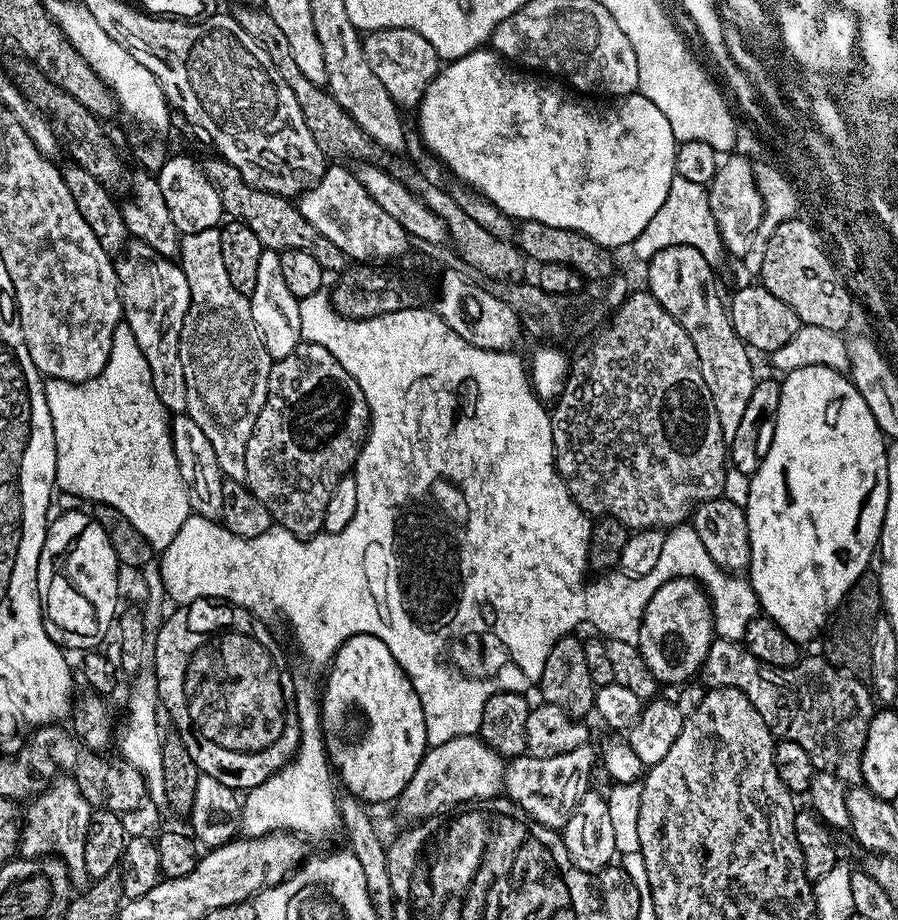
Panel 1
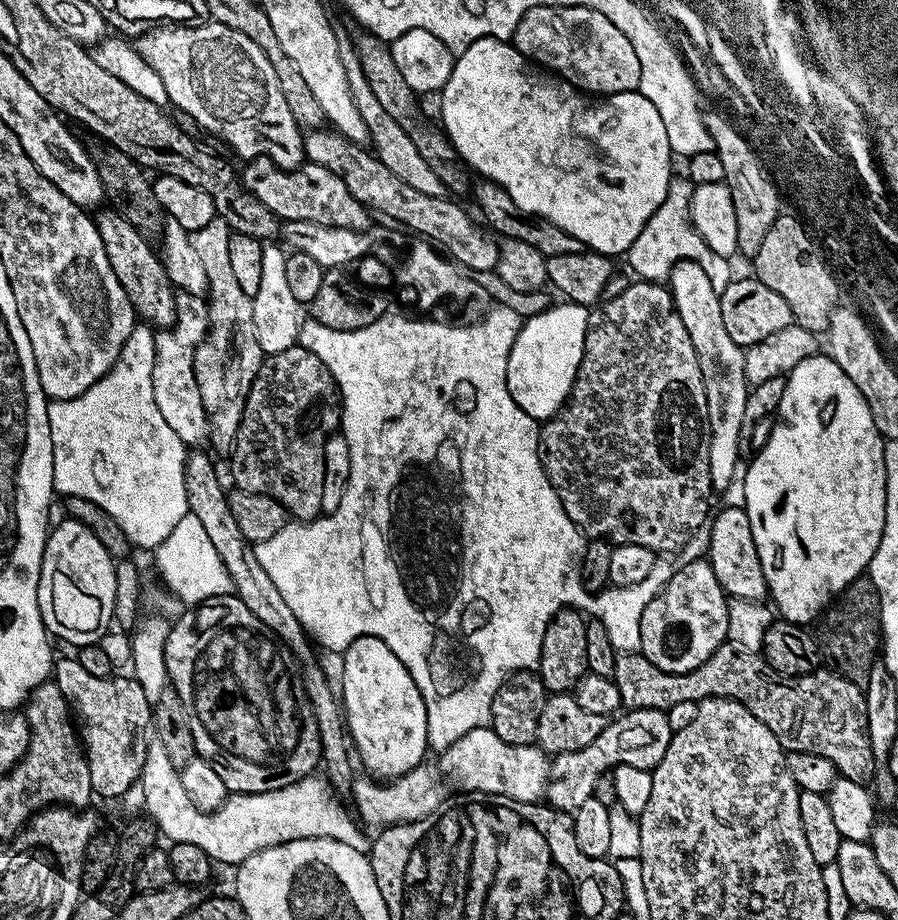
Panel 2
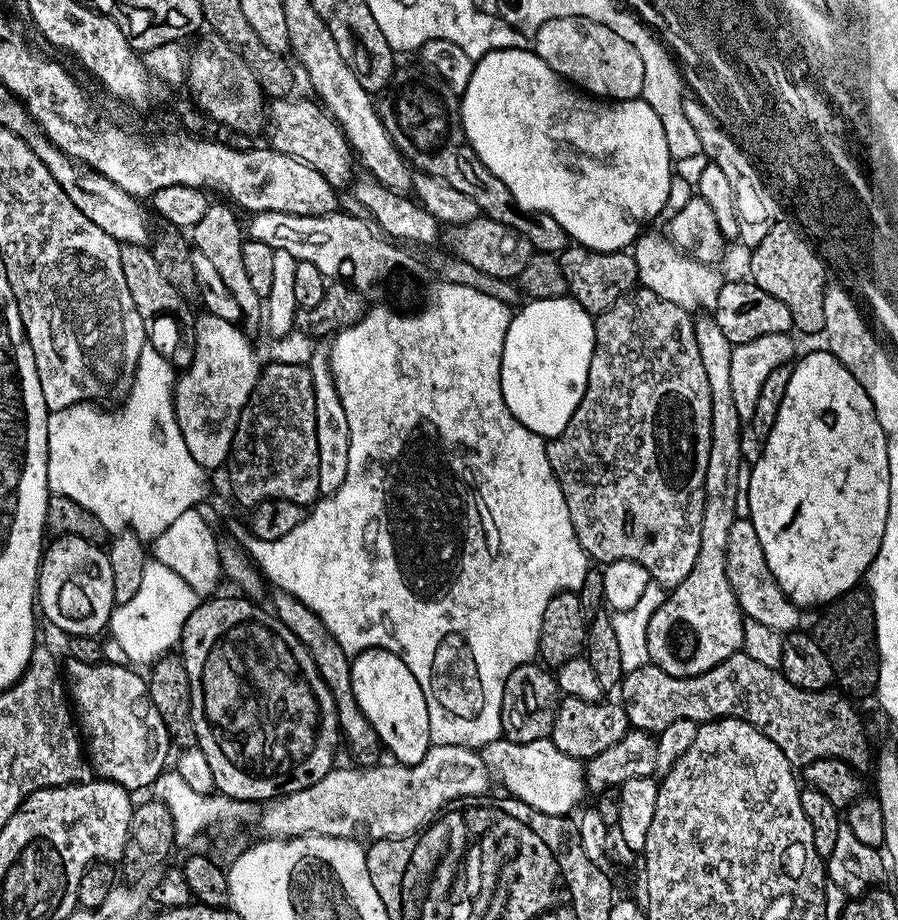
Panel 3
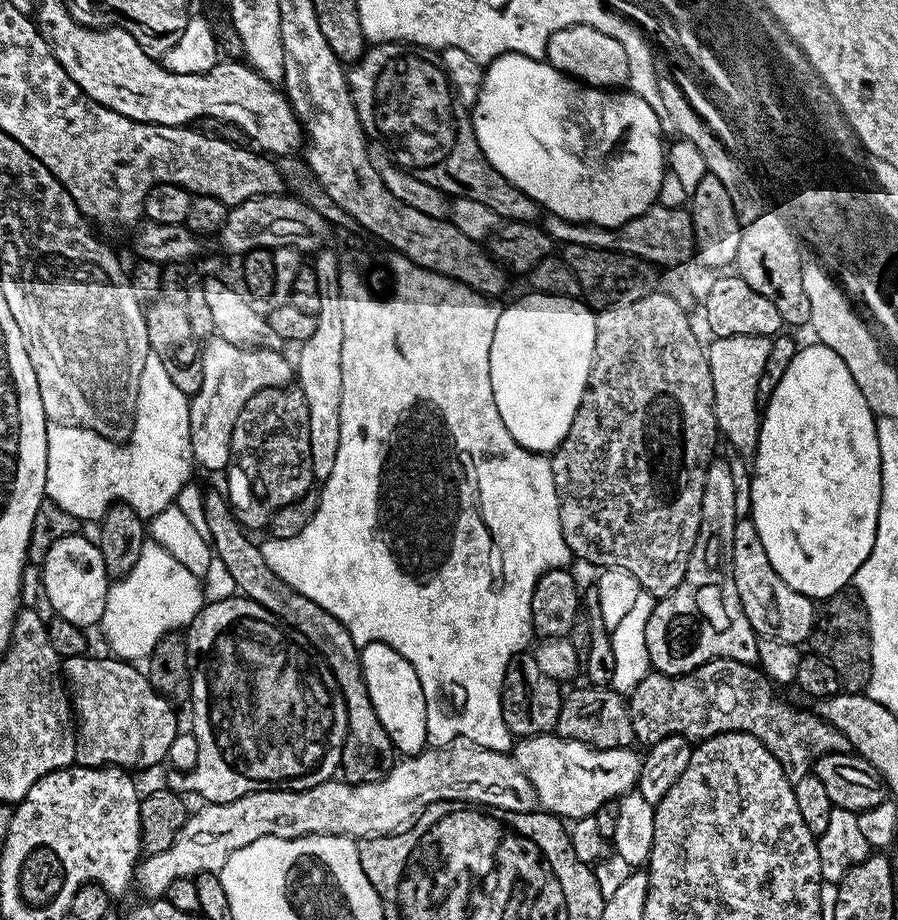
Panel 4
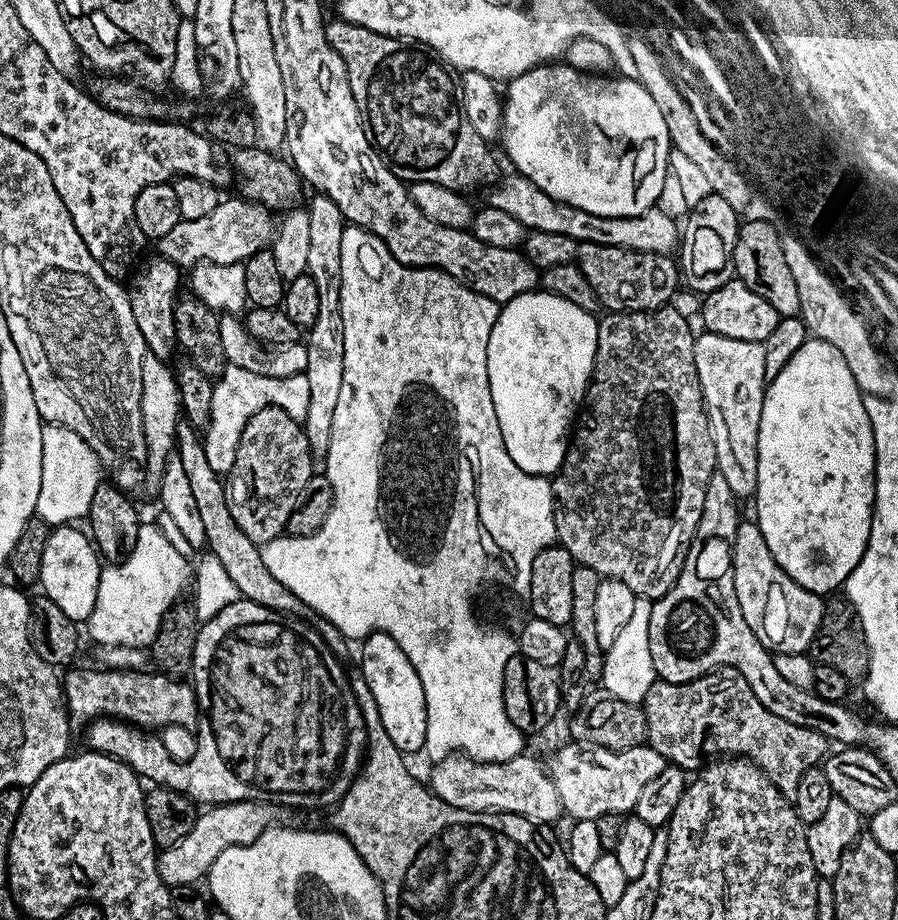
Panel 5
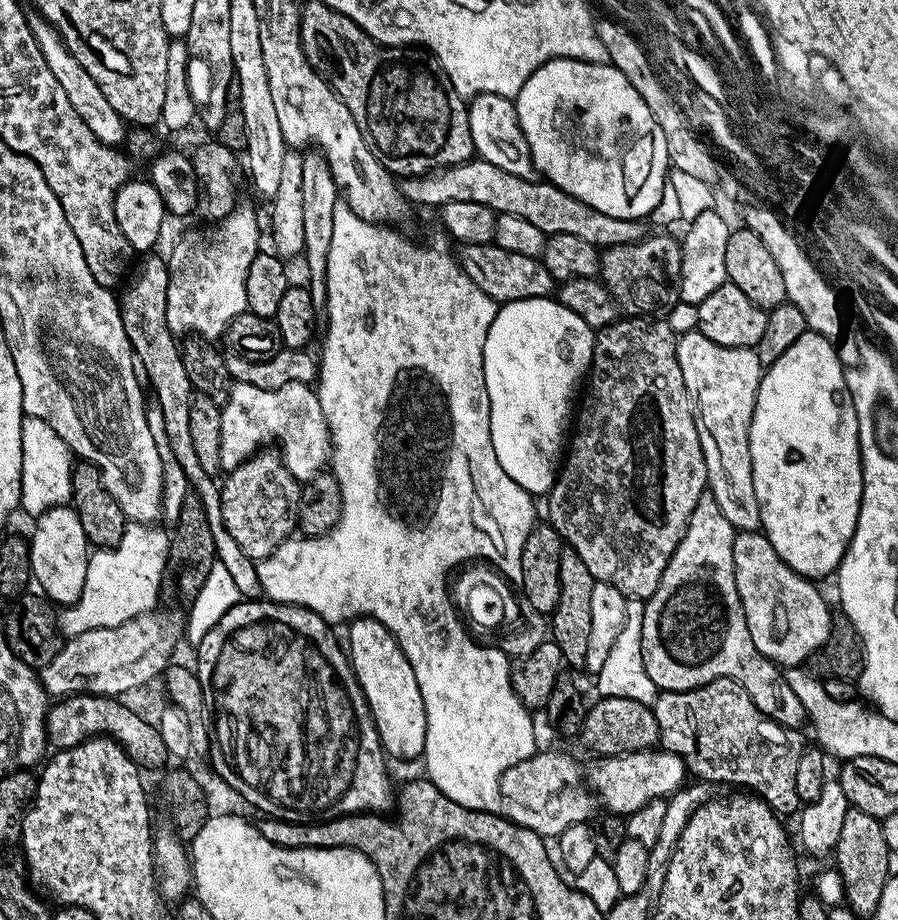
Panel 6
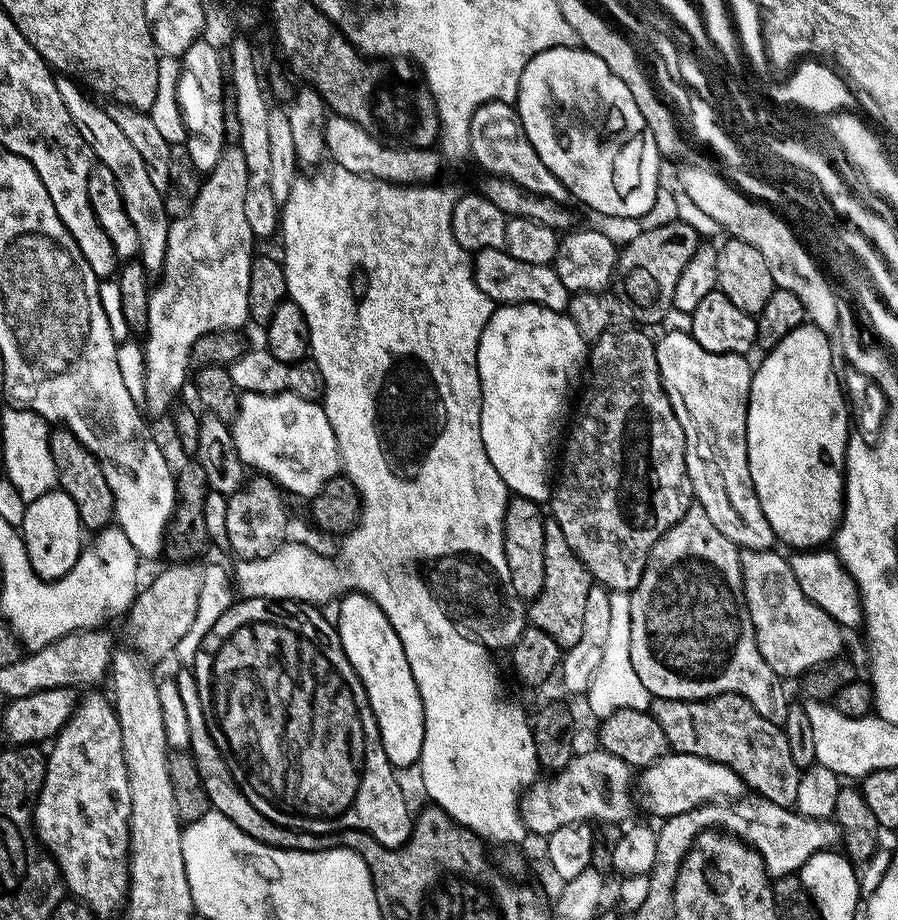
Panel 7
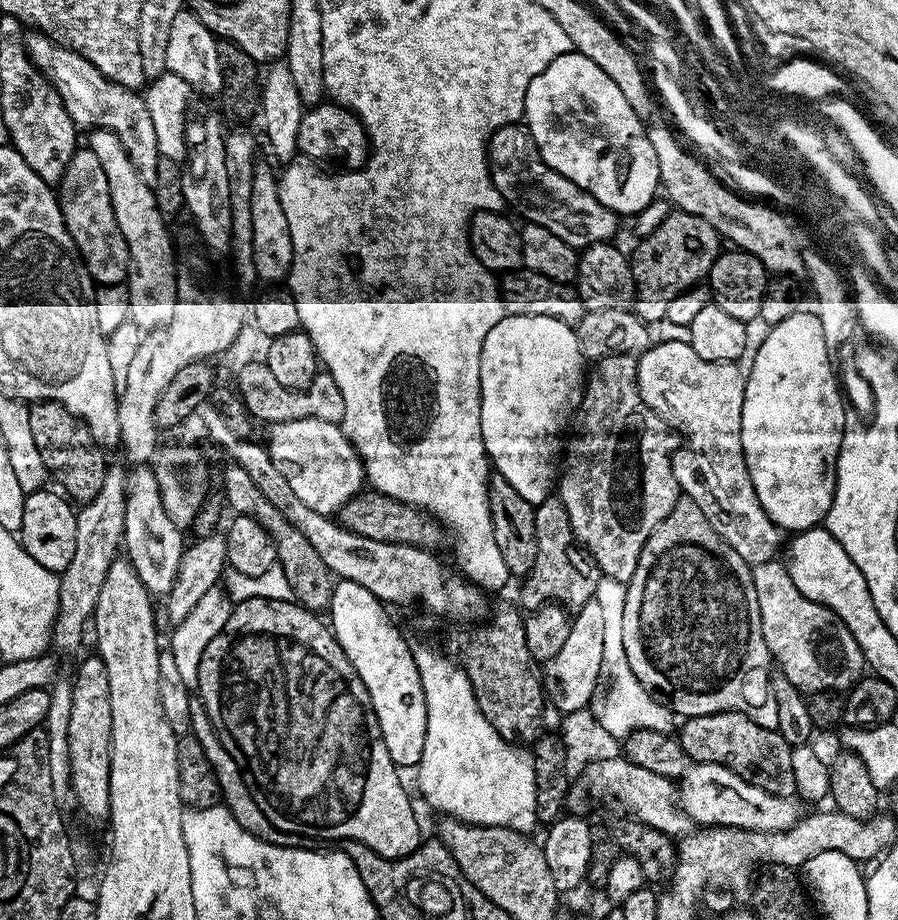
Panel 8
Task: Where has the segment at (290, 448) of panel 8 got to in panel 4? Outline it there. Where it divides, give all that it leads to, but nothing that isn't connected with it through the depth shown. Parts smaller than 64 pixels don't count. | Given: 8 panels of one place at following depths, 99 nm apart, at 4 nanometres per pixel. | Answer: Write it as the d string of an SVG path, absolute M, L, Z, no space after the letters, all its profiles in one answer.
M213 335L202 344L202 386L198 386L198 394L190 397L190 442L192 443L192 458L208 472L223 473L232 457L230 438L234 434L234 422L238 422L238 414L258 390L267 388L283 388L291 385L294 380L293 361L284 357L283 351L271 352L269 348L243 348L234 342L226 342L226 338Z

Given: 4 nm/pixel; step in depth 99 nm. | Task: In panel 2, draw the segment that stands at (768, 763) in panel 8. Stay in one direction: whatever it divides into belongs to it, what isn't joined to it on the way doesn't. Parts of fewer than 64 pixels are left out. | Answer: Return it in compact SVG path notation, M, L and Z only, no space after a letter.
M725 642L716 649L716 653L702 666L689 672L663 672L654 666L639 651L626 652L616 657L616 669L612 680L618 688L620 703L625 709L653 708L667 713L668 709L679 703L702 701L711 696L728 696L742 702L758 722L770 726L770 730L780 739L780 744L788 752L809 752L826 758L834 765L837 773L849 776L854 782L864 784L876 774L876 759L872 753L872 743L868 737L868 719L866 718L866 698L864 688L848 680L835 671L817 670L807 676L779 676L764 660L763 655L736 648L731 642Z

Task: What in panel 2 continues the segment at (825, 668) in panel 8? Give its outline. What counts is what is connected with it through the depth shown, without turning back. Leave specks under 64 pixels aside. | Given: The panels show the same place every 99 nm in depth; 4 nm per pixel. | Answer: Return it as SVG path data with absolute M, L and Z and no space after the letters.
M743 507L724 508L713 515L708 528L707 563L711 564L721 588L729 597L737 600L763 601L768 596L768 583L754 546L754 534L750 530L750 518Z

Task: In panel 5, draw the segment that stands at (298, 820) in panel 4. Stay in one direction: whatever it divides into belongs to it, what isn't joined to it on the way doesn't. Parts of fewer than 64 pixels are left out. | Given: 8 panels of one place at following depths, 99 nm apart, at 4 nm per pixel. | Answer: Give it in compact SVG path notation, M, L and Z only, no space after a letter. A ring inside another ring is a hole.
M453 753L444 760L435 761L430 787L434 795L459 809L514 813L542 826L552 824L563 813L557 788L543 763L528 755L521 754L504 763L486 763L475 761L464 753ZM243 800L236 804L218 804L201 811L190 834L186 834L182 842L174 842L174 846L163 849L157 855L156 869L160 872L162 882L173 889L183 884L195 885L199 876L200 879L207 877L222 850L235 844L253 844L264 829L273 823L272 806L268 802Z

